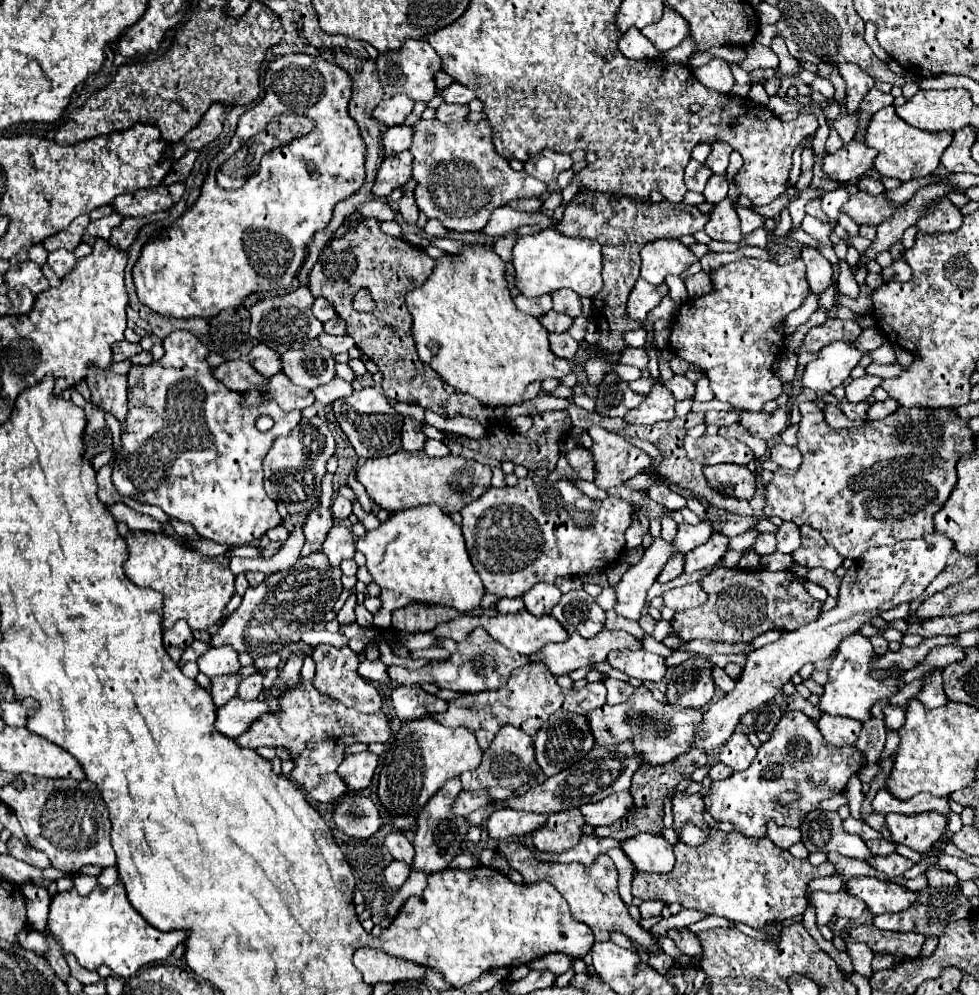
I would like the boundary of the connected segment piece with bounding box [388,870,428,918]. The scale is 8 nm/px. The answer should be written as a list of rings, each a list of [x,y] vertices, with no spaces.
[[[412,870],[410,878],[402,884],[402,888],[392,896],[390,900],[390,906],[388,906],[388,916],[396,916],[396,912],[400,910],[400,906],[410,898],[410,896],[420,896],[424,886],[426,886],[426,878],[428,878],[428,872],[424,870]]]

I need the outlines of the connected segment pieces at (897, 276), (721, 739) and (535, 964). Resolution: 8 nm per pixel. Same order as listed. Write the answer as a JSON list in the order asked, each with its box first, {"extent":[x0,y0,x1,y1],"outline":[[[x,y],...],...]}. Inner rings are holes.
[{"extent":[882,258,912,282],"outline":[[[900,258],[900,260],[896,260],[890,268],[884,268],[882,278],[884,278],[886,282],[888,282],[888,280],[908,282],[908,280],[912,280],[912,270],[910,270],[910,266],[904,262],[904,258]]]},{"extent":[694,532,954,754],"outline":[[[932,532],[916,540],[900,540],[892,546],[868,548],[860,556],[860,560],[856,560],[854,566],[846,570],[846,576],[842,578],[838,588],[836,606],[832,610],[822,612],[818,620],[808,626],[800,626],[794,632],[784,632],[778,642],[752,650],[748,654],[736,688],[724,694],[704,712],[704,734],[700,734],[700,746],[694,748],[706,750],[708,754],[714,752],[732,736],[736,724],[740,722],[740,716],[770,702],[782,690],[782,686],[790,682],[790,676],[798,674],[798,670],[806,662],[820,662],[828,658],[836,652],[838,642],[842,642],[848,634],[858,632],[864,624],[872,624],[872,620],[878,618],[882,612],[922,596],[928,584],[946,568],[952,552],[954,542],[940,532]]]},{"extent":[528,952,574,974],"outline":[[[556,952],[556,954],[548,954],[548,956],[542,956],[542,958],[536,958],[532,960],[528,966],[534,968],[534,970],[550,970],[554,974],[564,974],[566,970],[570,970],[574,964],[574,958],[570,954],[562,954],[562,952]]]}]

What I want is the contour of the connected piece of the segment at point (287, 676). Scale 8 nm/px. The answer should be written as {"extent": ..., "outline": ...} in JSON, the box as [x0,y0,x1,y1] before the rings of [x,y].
{"extent":[280,652,304,688],"outline":[[[304,652],[292,654],[286,662],[286,666],[280,670],[280,680],[286,682],[286,688],[294,688],[300,682],[300,668],[302,668],[302,660],[304,660]]]}

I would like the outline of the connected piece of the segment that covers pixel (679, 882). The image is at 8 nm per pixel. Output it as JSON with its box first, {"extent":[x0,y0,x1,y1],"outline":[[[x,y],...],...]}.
{"extent":[632,792,836,930],"outline":[[[680,792],[680,794],[674,796],[672,804],[674,804],[674,808],[672,808],[673,829],[678,835],[683,824],[691,822],[710,834],[710,838],[700,848],[692,848],[692,846],[686,846],[684,842],[678,842],[674,846],[676,866],[668,874],[636,872],[634,880],[632,880],[632,896],[636,896],[636,898],[642,898],[642,900],[664,900],[666,904],[680,902],[684,908],[694,908],[694,910],[700,910],[704,914],[724,916],[724,918],[728,918],[728,920],[732,920],[736,924],[742,922],[742,924],[748,924],[752,928],[764,930],[764,926],[768,922],[786,920],[786,918],[794,918],[794,916],[802,914],[806,910],[806,906],[808,906],[808,900],[806,900],[808,882],[812,878],[832,876],[836,872],[830,862],[824,862],[820,866],[812,866],[808,860],[794,858],[788,850],[778,848],[770,838],[748,838],[748,836],[744,836],[740,832],[730,832],[728,834],[728,832],[722,832],[720,829],[706,826],[703,818],[704,798],[702,798],[700,792],[696,792],[696,794]]]}

